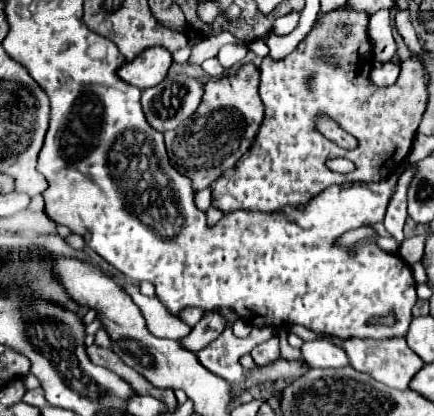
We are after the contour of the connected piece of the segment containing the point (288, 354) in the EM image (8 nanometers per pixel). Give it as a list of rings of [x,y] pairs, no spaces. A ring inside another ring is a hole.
[[[282,330],[282,334],[280,334],[280,350],[282,350],[282,358],[284,360],[300,360],[300,350],[292,348],[286,342],[286,330]]]

